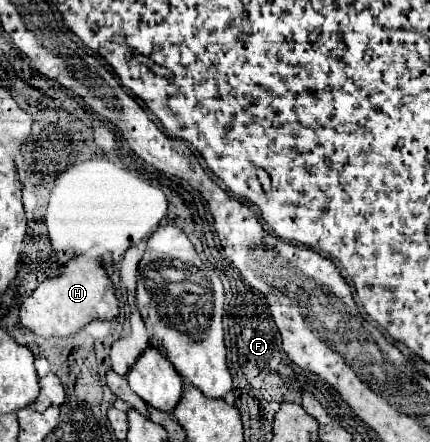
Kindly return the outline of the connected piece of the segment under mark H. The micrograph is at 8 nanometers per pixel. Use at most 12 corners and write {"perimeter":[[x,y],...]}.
{"perimeter":[[73,256],[25,298],[39,336],[73,336],[119,302],[103,260]]}

